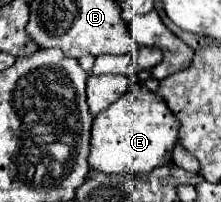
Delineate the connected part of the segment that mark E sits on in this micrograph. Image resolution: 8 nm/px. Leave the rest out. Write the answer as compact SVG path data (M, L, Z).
M135 83L131 89L101 111L91 127L91 153L89 165L97 173L105 175L125 175L139 173L147 175L155 167L173 161L173 147L177 143L179 121L167 109L167 105L145 85Z

